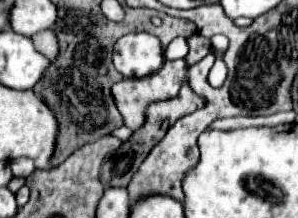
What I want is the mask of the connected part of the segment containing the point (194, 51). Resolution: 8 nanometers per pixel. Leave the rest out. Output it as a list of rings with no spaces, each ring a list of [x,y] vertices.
[[[195,33],[195,35],[191,35],[189,39],[187,39],[187,43],[189,43],[189,53],[187,53],[187,57],[185,57],[185,61],[189,61],[187,65],[195,65],[197,61],[201,61],[207,53],[209,53],[209,39],[207,37],[201,37],[199,33]]]

